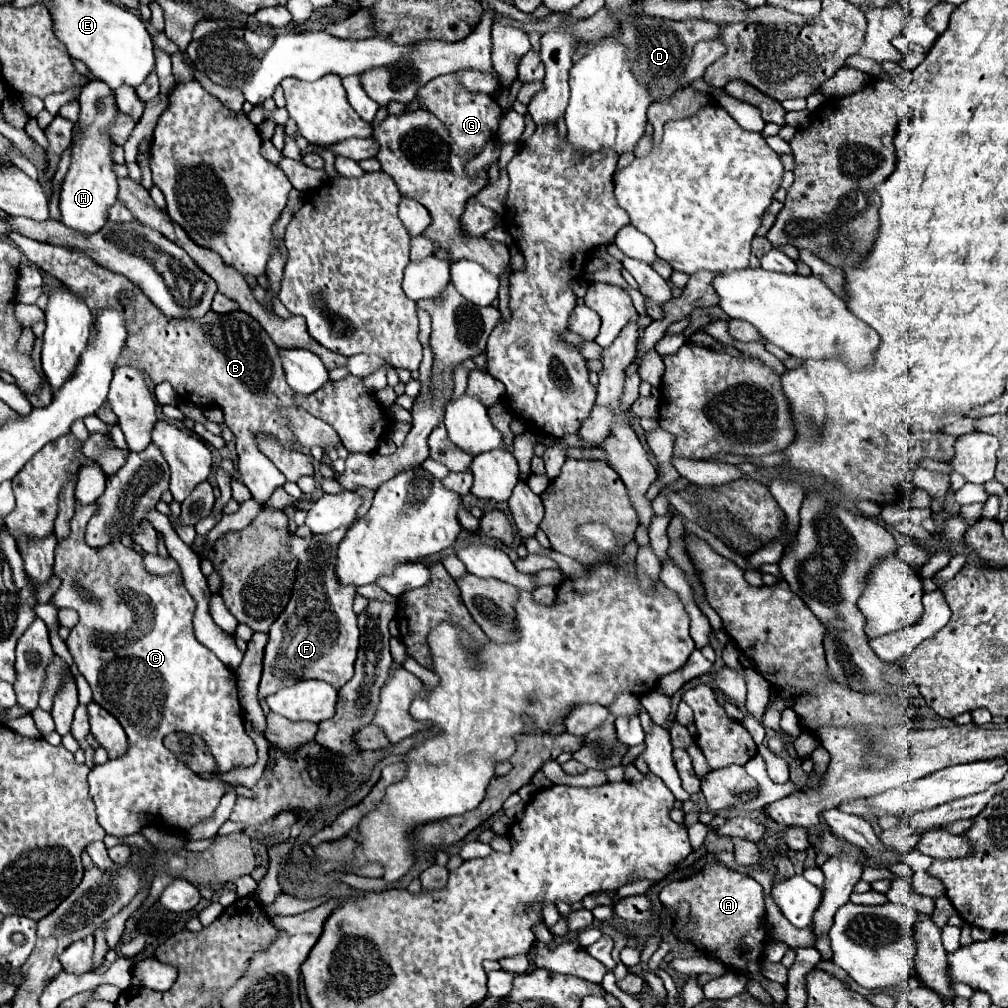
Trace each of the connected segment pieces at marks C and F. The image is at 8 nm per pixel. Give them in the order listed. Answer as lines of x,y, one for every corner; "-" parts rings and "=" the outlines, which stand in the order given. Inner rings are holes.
76,502
72,532
56,546
54,574
62,580
62,586
52,596
52,602
58,608
72,608
78,612
80,620
72,628
66,646
80,674
88,680
94,692
94,702
116,716
128,736
128,752
124,756
110,758
90,770
90,796
96,804
98,822
110,836
130,836
140,832
144,828
140,814
148,814
156,822
186,830
206,818
212,818
226,792
220,776
238,766
252,766
256,762
256,746
244,732
234,672
230,672
230,668
226,668
220,658
204,648
194,636
194,600
182,586
180,578
176,574
148,574
142,566
142,556
136,550
126,548
120,540
104,548
90,548
84,542
82,526
96,510
96,504
82,506
-
170,732
198,734
206,742
218,766
214,778
199,778
162,744
164,736
=
338,528
328,534
290,538
290,554
298,558
298,574
288,606
270,628
270,640
264,652
264,672
258,690
260,700
282,686
296,684
296,680
302,678
318,678
334,688
342,688
352,678
352,664
356,662
360,638
356,614
352,612
356,588
340,586
332,572
332,566
336,564
336,546
346,530
348,528

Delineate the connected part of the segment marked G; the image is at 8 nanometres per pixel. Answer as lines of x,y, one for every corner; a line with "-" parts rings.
444,74
444,76
438,76
436,80
430,80
424,88
420,88
420,92
416,94
416,100
412,100
412,104
392,102
386,108
388,108
388,114
402,114
402,112
410,110
414,104
432,112
444,124
444,128
448,128
452,140
462,150
466,150
470,156
480,154
484,150
486,142
496,138
498,122
502,118
502,108
496,104
496,100
492,96
476,96
472,92
464,92
464,88
460,88
460,84
456,84
456,74

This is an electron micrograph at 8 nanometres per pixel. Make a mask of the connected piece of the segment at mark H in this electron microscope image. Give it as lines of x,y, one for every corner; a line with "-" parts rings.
90,80
80,90
78,102
80,102
80,116
76,122
78,136
72,142
72,162
62,182
60,212
62,212
62,222
66,226
70,226
76,232
92,234
104,226
108,208
116,202
116,194
118,194
118,178
114,174
114,162
112,162
114,142
110,140
110,128
114,124
118,108
112,90
102,80

